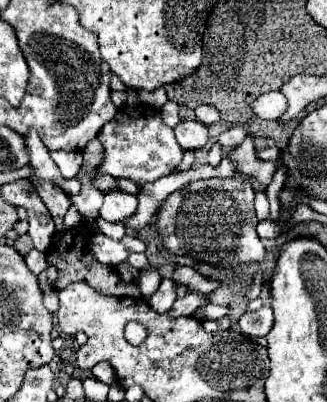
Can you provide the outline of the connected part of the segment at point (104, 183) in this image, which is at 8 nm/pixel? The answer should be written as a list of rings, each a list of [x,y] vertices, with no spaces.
[[[104,173],[96,175],[94,181],[92,181],[92,185],[98,187],[100,191],[112,191],[112,189],[118,189],[118,187],[116,187],[116,181],[114,181],[110,175],[104,175]]]

